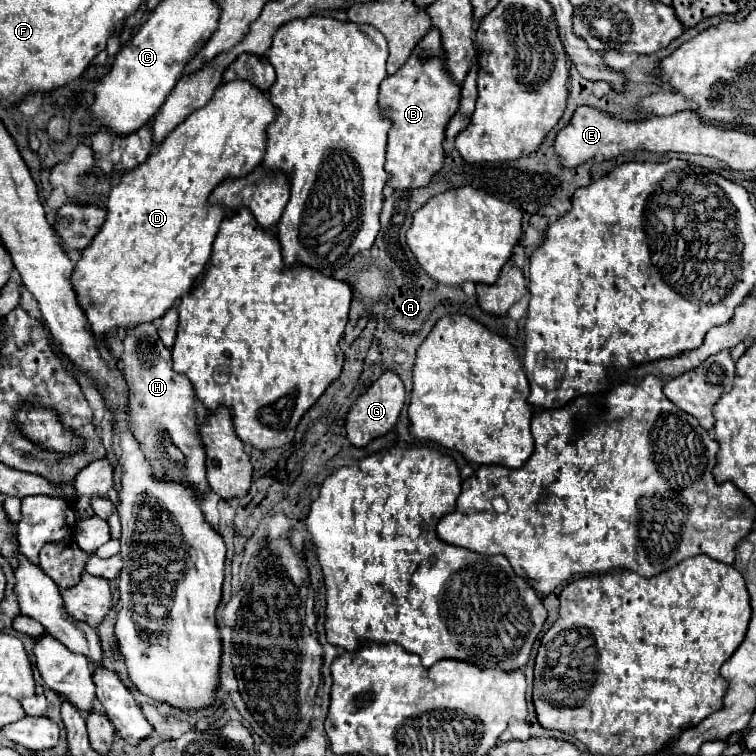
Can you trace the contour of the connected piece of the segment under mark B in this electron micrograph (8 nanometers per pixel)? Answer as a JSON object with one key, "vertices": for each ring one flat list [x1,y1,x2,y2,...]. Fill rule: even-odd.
{"vertices":[[432,28,432,30,424,36,424,40,420,40,420,44,414,48,414,52,412,52,412,54,410,54,410,58,406,60,404,68,400,68,396,74,392,74,392,76,384,78,384,82,380,84,380,110,384,112,384,118,388,118,388,120,392,122,392,128,390,128,390,132,388,132,388,158,386,158,386,172,388,172,390,176,388,176,388,184,386,184,386,186,390,186,390,188,394,188,394,190,422,188,424,184,428,184,428,182,430,182,430,178,432,178,436,172,440,172,440,168,444,166,444,148,442,148,444,132,446,132,446,126,448,126,450,116,452,116,452,114,456,114,458,104,460,104,460,86,458,86,458,84,454,84,454,82,452,82,452,78,448,76,448,72,444,70,444,48,442,48,442,44,440,44,440,32,438,32,436,28]]}

